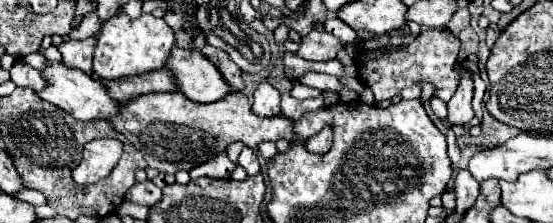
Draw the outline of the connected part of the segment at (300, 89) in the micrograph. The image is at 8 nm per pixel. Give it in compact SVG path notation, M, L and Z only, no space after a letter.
M295 83L289 93L291 93L291 97L295 97L295 99L313 99L313 97L319 97L323 91L321 91L321 89L315 89L315 87L307 87L307 85Z

